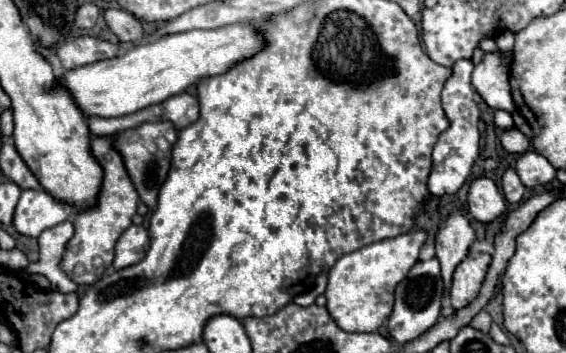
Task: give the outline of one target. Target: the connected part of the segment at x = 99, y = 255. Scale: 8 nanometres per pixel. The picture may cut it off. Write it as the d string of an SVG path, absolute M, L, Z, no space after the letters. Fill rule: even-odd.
M118 135L110 137L94 137L92 139L92 155L98 159L98 163L104 169L104 181L102 181L102 191L98 197L98 205L90 211L78 213L74 217L74 227L76 227L76 239L72 237L66 245L64 257L60 267L64 273L74 281L74 283L94 283L98 279L98 273L102 275L106 265L112 263L114 259L114 245L118 237L132 225L132 215L136 213L138 205L138 193L126 173L122 155L116 151L112 145ZM82 269L82 271L80 271Z

